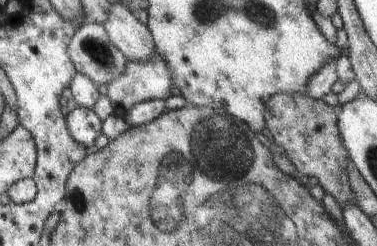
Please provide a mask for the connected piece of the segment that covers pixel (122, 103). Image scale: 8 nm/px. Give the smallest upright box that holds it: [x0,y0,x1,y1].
[108,51,173,115]

